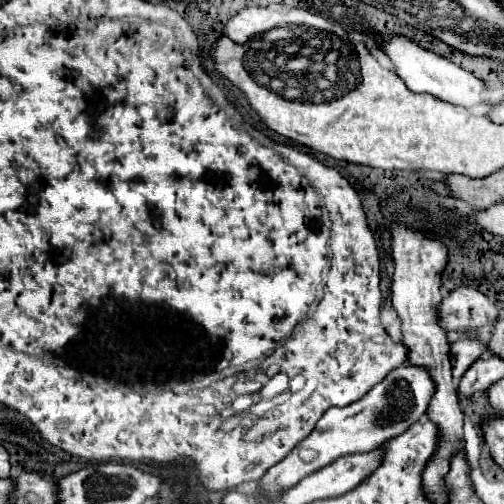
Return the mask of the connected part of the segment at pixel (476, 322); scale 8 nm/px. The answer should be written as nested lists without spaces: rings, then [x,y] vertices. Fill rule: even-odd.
[[[460,286],[438,304],[438,322],[446,330],[480,328],[498,318],[498,308],[482,292]]]

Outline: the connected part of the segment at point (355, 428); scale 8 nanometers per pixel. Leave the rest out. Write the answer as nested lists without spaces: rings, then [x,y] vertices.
[[[410,364],[396,368],[396,372],[390,372],[380,384],[376,384],[376,388],[372,388],[372,392],[364,396],[364,400],[358,400],[356,404],[344,408],[330,408],[328,412],[324,412],[314,432],[304,438],[284,460],[274,464],[264,474],[258,490],[264,498],[274,498],[284,490],[296,486],[308,474],[332,464],[340,456],[352,452],[368,452],[368,448],[376,448],[376,444],[400,436],[418,418],[424,416],[424,412],[428,410],[428,406],[424,404],[430,402],[432,394],[434,382],[426,368]]]

